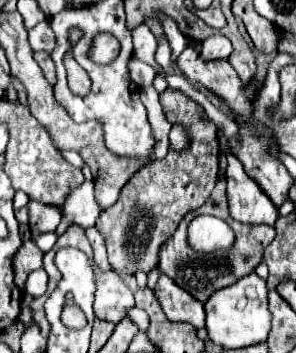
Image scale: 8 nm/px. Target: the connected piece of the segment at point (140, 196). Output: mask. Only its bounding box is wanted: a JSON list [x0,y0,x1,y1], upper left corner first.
[97,87,217,273]

